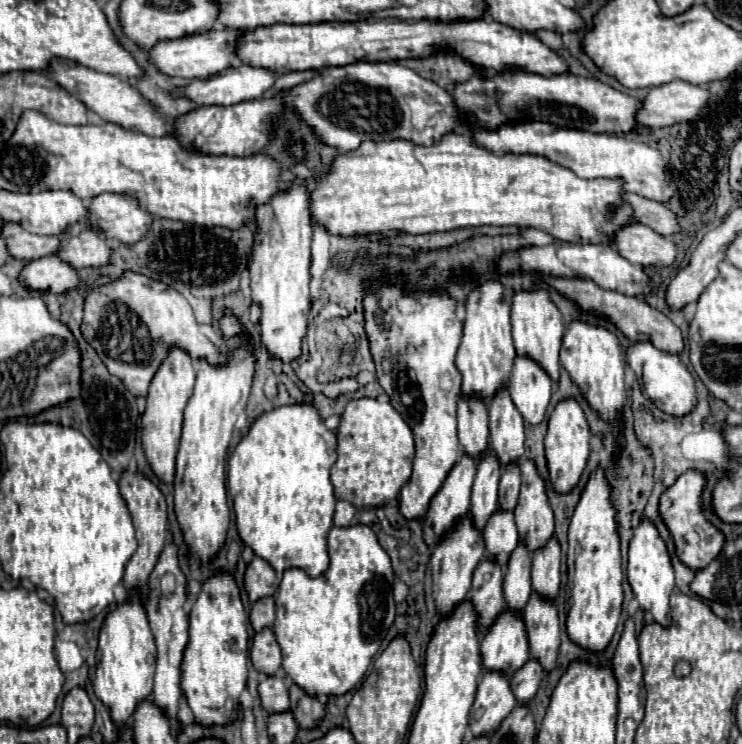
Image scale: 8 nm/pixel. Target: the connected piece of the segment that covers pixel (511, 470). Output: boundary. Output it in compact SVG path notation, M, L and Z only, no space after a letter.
M518 460L510 462L502 470L500 478L500 510L514 510L518 504L518 490L520 490L520 468Z

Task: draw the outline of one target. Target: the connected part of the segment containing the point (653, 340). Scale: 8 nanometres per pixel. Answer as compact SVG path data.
M544 278L544 282L554 286L564 296L572 298L582 310L612 320L624 332L624 336L632 342L648 340L650 344L654 344L656 348L660 348L662 352L668 352L668 354L680 354L684 350L684 340L680 334L680 328L668 316L664 316L656 308L648 306L646 300L642 300L642 298L630 298L630 296L624 296L614 290L604 290L596 282L582 280L582 278Z

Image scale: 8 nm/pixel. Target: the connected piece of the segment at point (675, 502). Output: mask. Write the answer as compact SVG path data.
M688 470L660 498L660 514L674 538L676 552L678 552L680 560L692 570L706 568L712 562L712 558L716 558L720 554L720 548L726 542L726 536L718 528L714 528L702 514L700 502L702 502L704 484L706 484L706 476L702 472Z

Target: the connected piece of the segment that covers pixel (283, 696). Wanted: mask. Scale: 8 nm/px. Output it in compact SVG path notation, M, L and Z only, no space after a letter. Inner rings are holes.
M264 676L260 686L260 700L266 712L284 712L290 708L288 702L288 688L286 688L286 680L280 676Z

